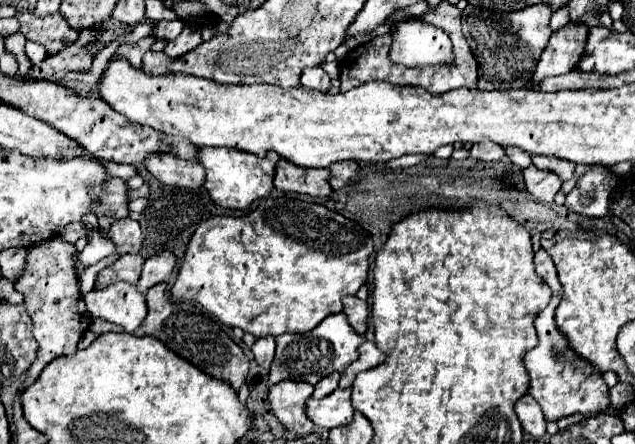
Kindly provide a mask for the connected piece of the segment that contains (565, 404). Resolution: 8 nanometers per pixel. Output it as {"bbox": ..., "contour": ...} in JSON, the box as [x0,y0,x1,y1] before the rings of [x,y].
{"bbox":[525,249,609,421],"contour":[[[539,249],[535,253],[535,271],[537,275],[543,277],[543,281],[551,287],[553,297],[549,301],[549,305],[539,313],[539,317],[535,319],[535,329],[539,335],[539,345],[529,351],[529,355],[525,355],[525,367],[531,375],[531,387],[529,387],[529,395],[533,395],[537,399],[537,403],[543,409],[543,415],[547,417],[547,421],[559,421],[561,417],[573,415],[573,413],[589,413],[589,411],[601,411],[609,405],[607,399],[607,385],[603,381],[603,377],[597,373],[595,367],[591,367],[585,359],[581,359],[579,355],[575,355],[565,337],[559,333],[553,313],[561,301],[563,295],[563,287],[557,279],[557,271],[555,265],[551,261],[551,257],[547,255],[545,249]]]}

